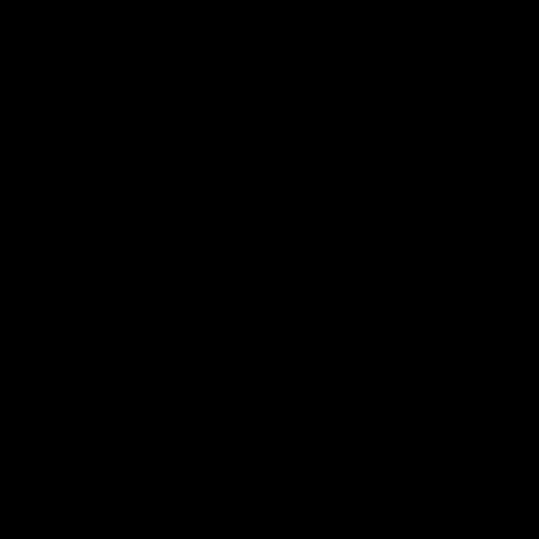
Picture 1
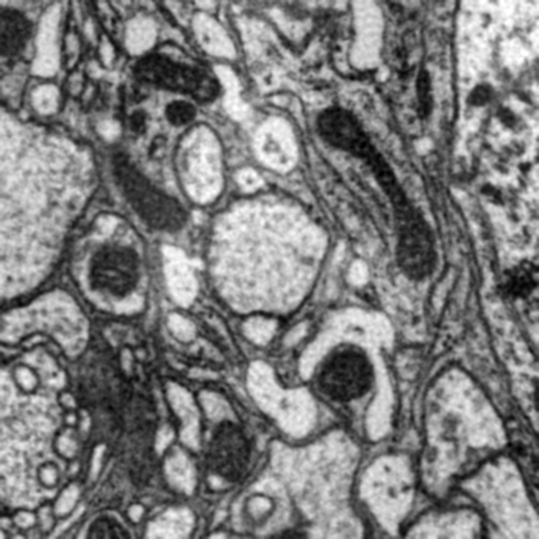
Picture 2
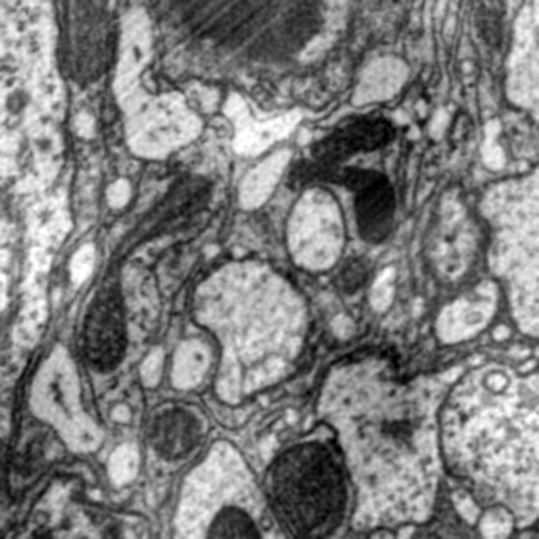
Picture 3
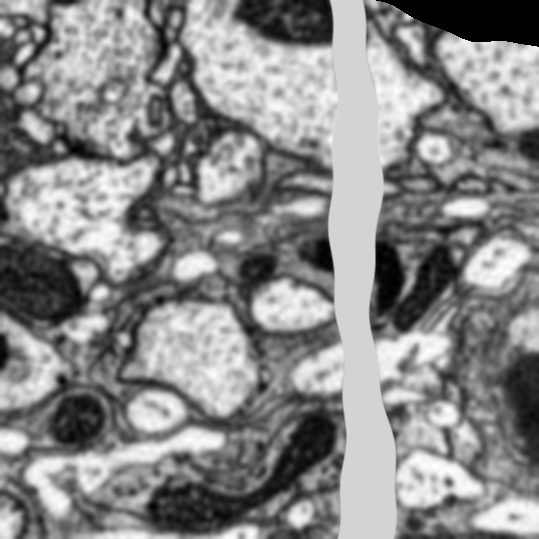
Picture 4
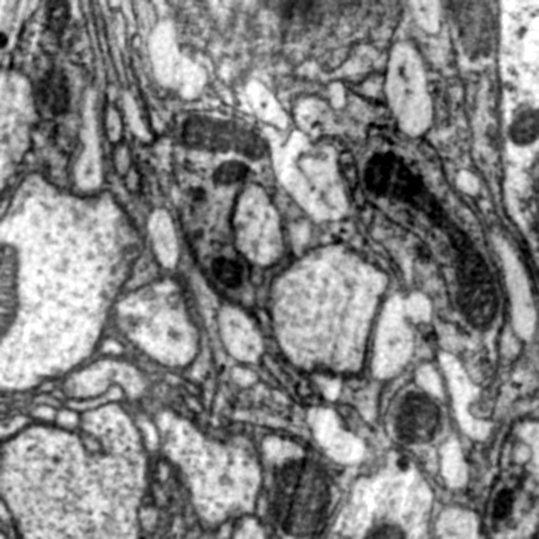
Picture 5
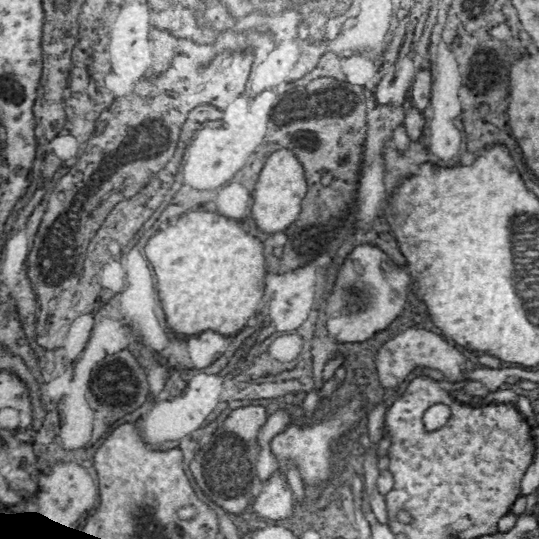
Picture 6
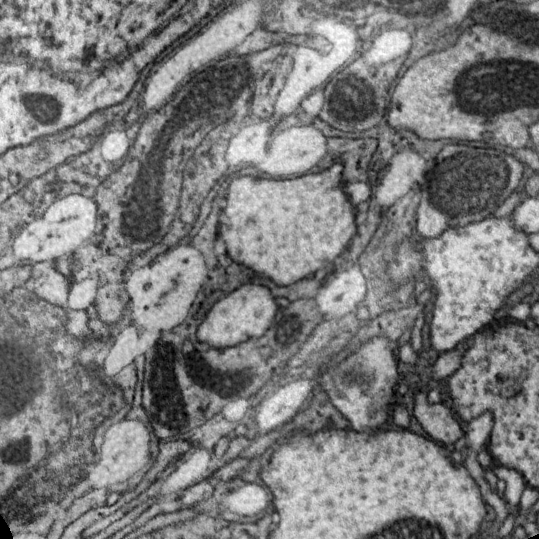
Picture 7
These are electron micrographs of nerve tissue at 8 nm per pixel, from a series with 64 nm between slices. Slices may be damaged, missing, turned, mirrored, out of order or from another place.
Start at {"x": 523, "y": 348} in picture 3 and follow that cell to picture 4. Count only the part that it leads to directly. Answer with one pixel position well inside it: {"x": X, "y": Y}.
{"x": 182, "y": 99}

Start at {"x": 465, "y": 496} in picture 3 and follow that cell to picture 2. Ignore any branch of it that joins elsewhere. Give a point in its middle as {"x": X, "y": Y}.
{"x": 67, "y": 443}

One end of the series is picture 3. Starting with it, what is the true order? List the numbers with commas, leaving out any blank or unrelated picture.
3, 4, 7, 5, 6, 2

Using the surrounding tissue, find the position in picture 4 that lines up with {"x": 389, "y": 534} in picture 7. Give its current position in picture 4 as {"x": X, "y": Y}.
{"x": 293, "y": 40}

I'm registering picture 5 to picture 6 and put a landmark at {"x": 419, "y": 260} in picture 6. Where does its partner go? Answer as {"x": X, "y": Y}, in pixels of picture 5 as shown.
{"x": 113, "y": 286}

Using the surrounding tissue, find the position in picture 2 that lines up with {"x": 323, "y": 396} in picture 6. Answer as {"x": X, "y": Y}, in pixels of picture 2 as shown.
{"x": 138, "y": 369}

